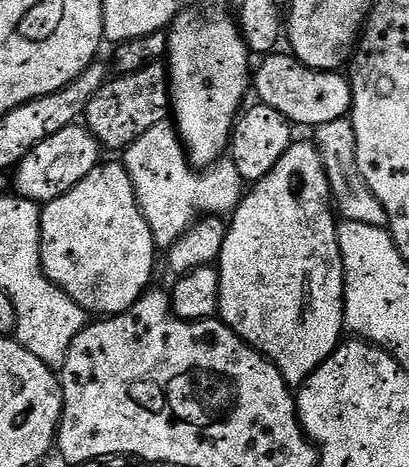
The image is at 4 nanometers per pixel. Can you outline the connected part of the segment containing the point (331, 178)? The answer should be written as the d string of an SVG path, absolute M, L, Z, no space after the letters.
M350 117L333 120L330 124L321 124L314 134L313 143L324 162L325 176L328 177L328 184L331 186L333 206L338 217L345 222L386 227L385 208L381 208L381 200L373 196L369 184L365 184L357 168L357 136L353 136Z

